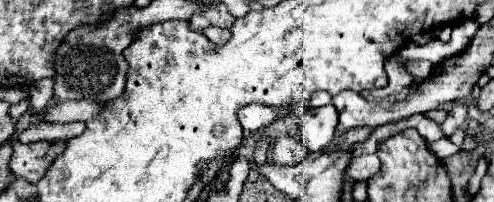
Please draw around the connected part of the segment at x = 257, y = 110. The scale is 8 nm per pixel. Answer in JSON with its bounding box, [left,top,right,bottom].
[237,103,283,133]

